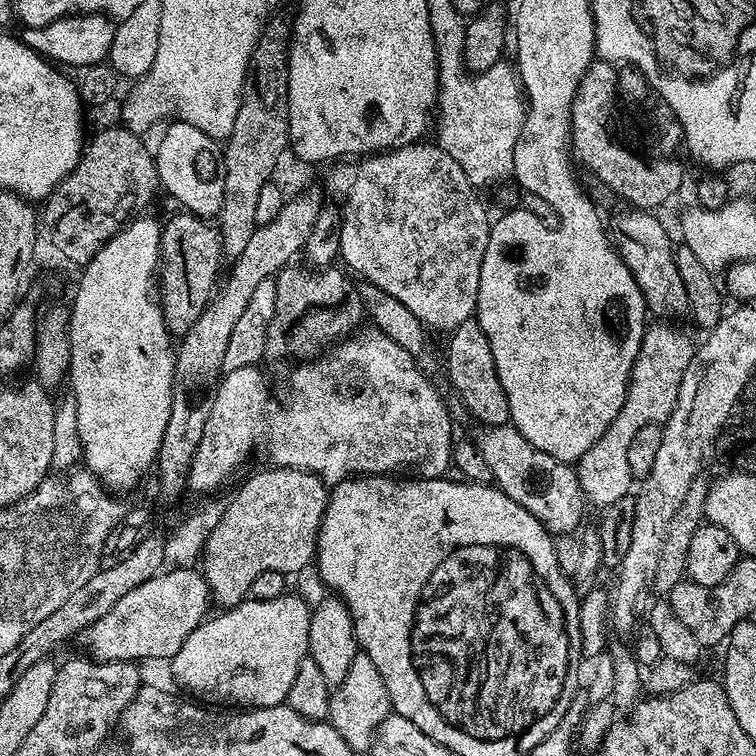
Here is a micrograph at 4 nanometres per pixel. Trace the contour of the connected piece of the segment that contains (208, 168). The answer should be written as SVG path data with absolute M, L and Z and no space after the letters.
M172 122L168 126L160 145L154 148L156 177L160 179L160 188L174 196L185 212L192 212L207 221L219 217L222 194L226 190L221 145L210 138L210 134L198 130L198 126L183 122Z

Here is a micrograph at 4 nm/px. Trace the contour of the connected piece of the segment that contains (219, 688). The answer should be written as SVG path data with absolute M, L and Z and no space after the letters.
M285 594L272 600L245 598L232 608L223 609L219 614L205 619L182 642L182 650L174 654L170 661L172 676L184 688L196 692L195 699L212 706L235 706L240 710L249 708L269 708L287 701L290 686L294 686L294 674L302 658L308 655L310 638L310 618L312 608L300 596Z

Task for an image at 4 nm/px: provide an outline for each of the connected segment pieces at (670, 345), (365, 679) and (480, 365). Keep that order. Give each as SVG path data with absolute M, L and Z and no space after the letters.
M656 322L653 328L651 325L645 331L640 353L632 367L628 393L622 402L622 410L618 410L618 418L610 422L606 434L602 434L602 438L598 438L598 442L594 442L594 446L590 446L590 450L586 450L578 462L580 485L589 505L609 506L633 491L634 477L630 470L629 451L634 434L638 434L642 426L663 425L678 402L682 374L686 374L686 366L692 357L694 340L692 344L691 338L672 324L675 323Z
M357 651L346 678L342 678L342 682L331 689L327 723L332 724L338 734L342 734L343 741L352 748L353 753L367 753L372 747L378 726L391 712L390 694L386 690L386 682L382 682L382 674L378 674L378 666L370 662L367 654Z
M471 318L450 332L448 340L448 380L452 383L452 388L458 400L464 404L469 417L477 420L480 426L497 428L499 424L509 423L508 395L506 390L502 390L502 382L498 382L498 370L494 370L494 354L490 354L490 342L486 339L486 334L482 331L482 326L476 319Z

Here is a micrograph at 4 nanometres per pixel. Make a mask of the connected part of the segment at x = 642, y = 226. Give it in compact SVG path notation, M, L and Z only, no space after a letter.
M629 207L628 212L616 212L610 220L610 239L621 258L626 262L634 282L638 282L638 290L642 290L645 309L656 318L676 318L688 312L686 286L682 286L682 278L678 274L678 266L672 257L674 243L668 237L659 215L651 211Z

